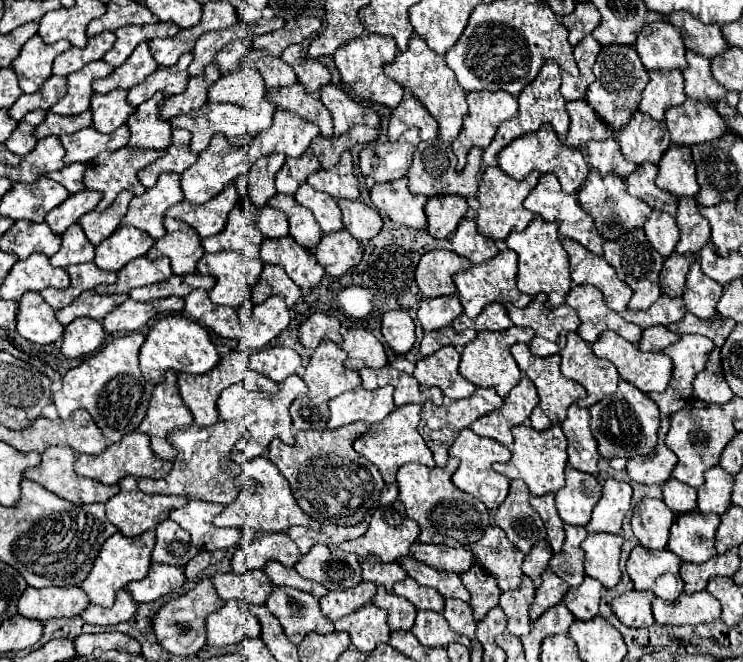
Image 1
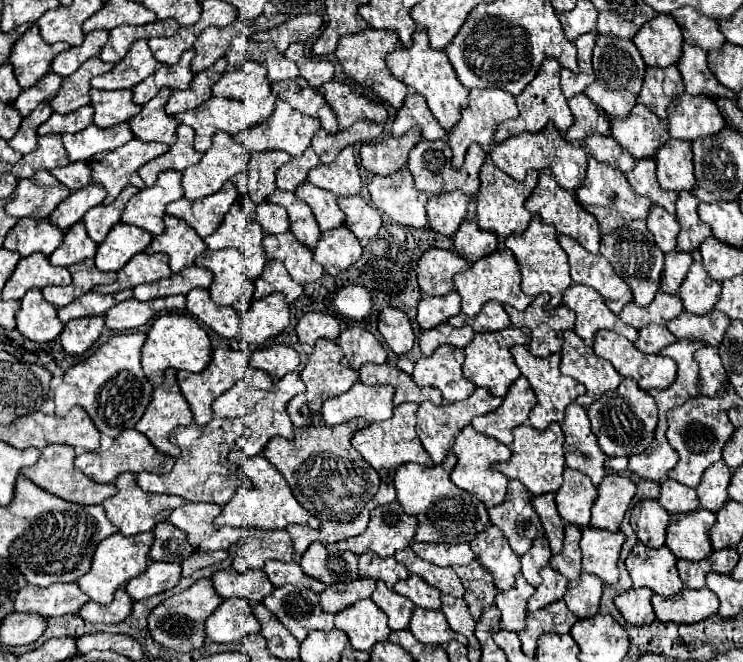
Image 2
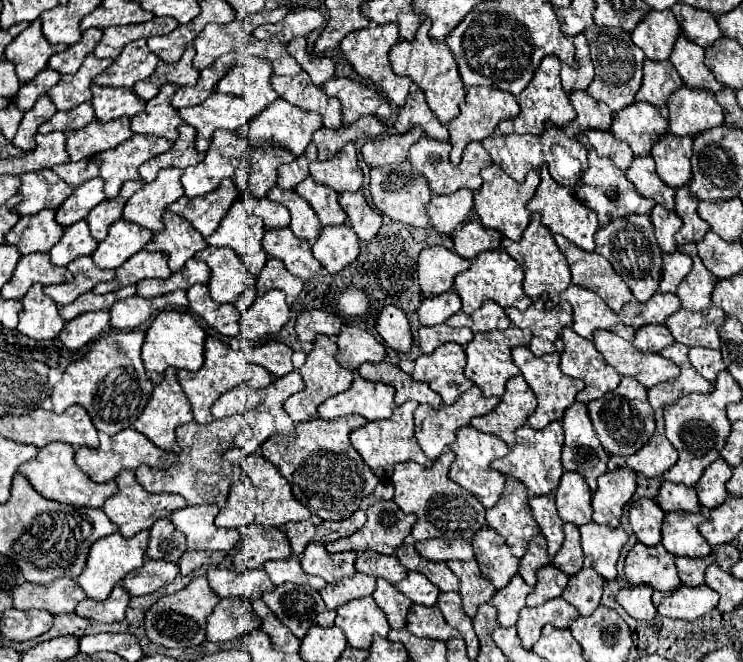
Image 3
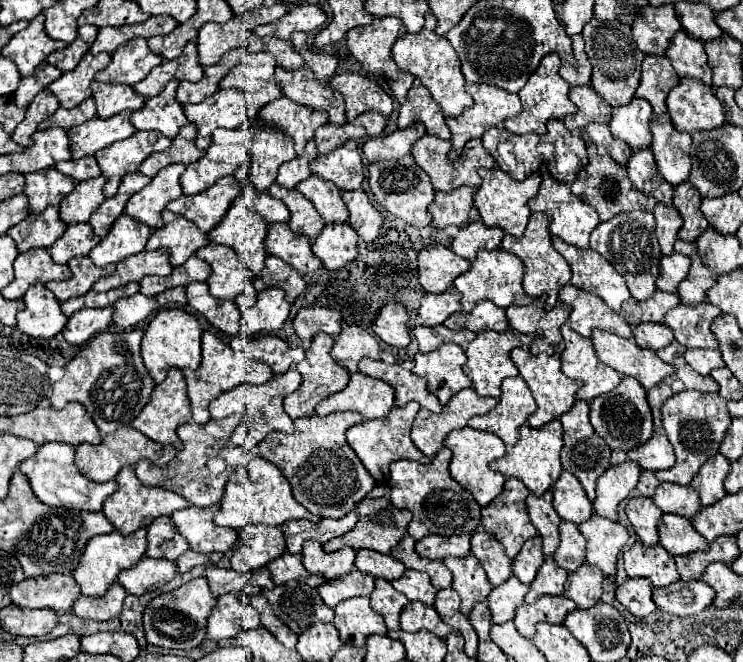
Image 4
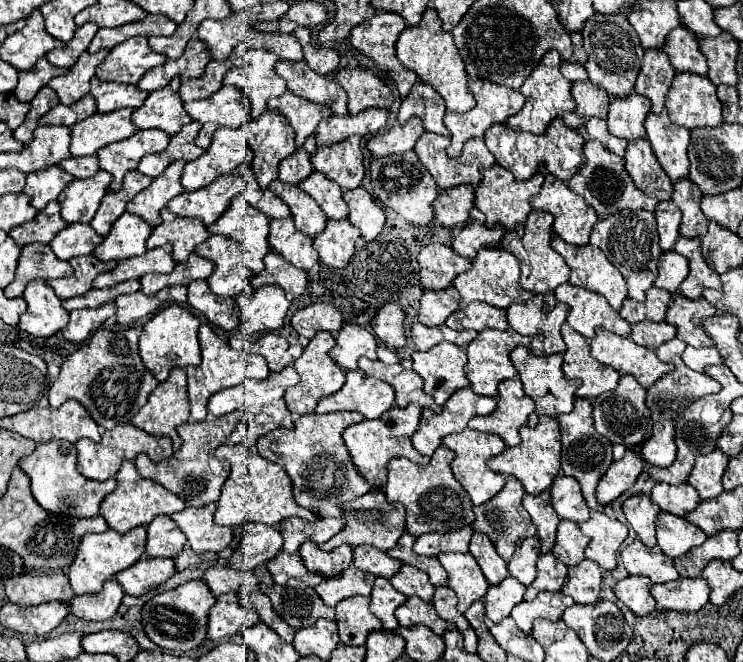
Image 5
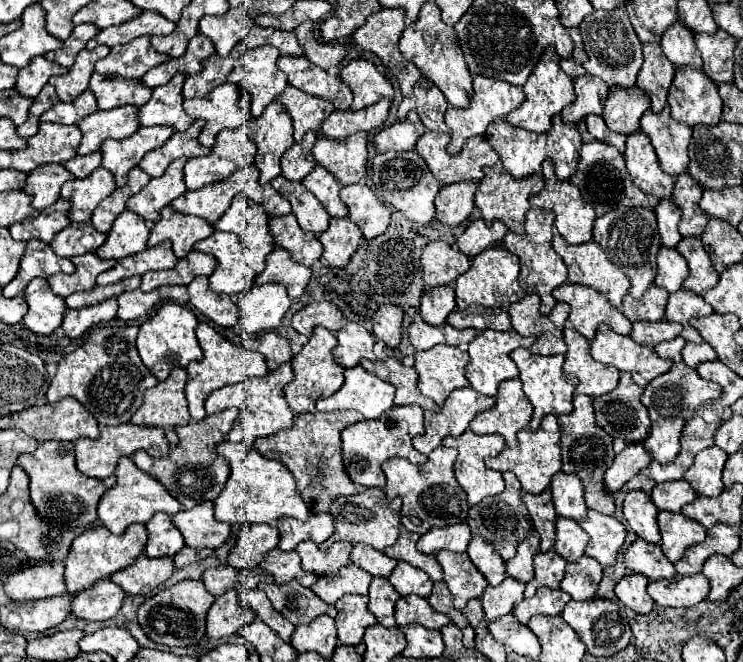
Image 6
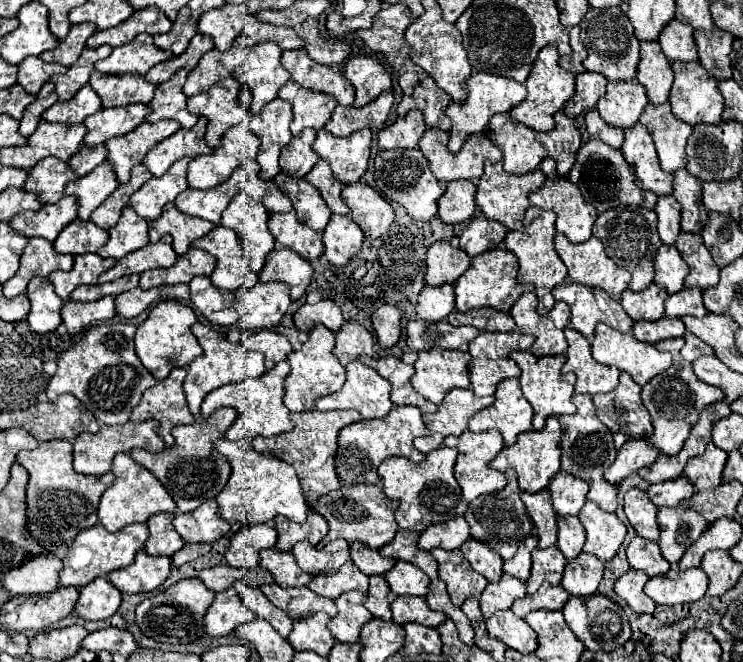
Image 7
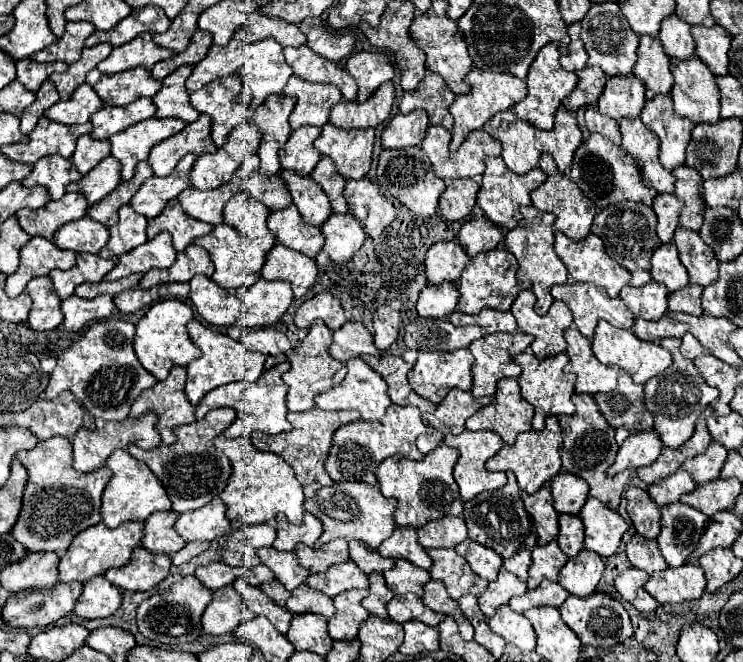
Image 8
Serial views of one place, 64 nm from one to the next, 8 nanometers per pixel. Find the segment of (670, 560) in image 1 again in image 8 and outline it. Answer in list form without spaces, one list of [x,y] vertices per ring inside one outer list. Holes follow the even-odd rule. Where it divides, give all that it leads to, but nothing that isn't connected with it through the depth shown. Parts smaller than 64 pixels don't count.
[[[634,534],[630,538],[630,542],[626,544],[626,556],[634,568],[640,568],[648,574],[668,568],[666,560],[662,558],[662,554],[658,550],[658,542],[650,540],[646,536],[640,536],[640,534]]]

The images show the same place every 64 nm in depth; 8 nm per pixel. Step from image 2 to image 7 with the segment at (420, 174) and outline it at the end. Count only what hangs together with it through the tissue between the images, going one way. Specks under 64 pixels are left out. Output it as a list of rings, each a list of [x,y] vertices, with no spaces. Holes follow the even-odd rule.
[[[428,128],[424,132],[424,136],[420,138],[420,144],[418,144],[422,154],[430,162],[430,170],[442,182],[450,182],[450,180],[458,180],[458,178],[470,178],[470,180],[472,178],[480,178],[482,172],[484,172],[484,160],[490,160],[490,162],[500,162],[502,160],[500,148],[496,144],[492,144],[492,140],[488,140],[488,136],[484,132],[468,136],[468,140],[462,144],[458,154],[448,152],[446,144],[448,144],[448,132],[438,130],[438,128]]]

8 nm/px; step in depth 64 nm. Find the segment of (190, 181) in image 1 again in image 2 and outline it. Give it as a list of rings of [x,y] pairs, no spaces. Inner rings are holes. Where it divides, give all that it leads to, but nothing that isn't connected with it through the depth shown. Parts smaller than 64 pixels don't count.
[[[216,132],[212,138],[212,148],[204,154],[204,158],[182,172],[184,196],[188,200],[196,200],[214,194],[224,182],[244,170],[248,160],[250,154],[244,144],[236,142],[228,132]]]

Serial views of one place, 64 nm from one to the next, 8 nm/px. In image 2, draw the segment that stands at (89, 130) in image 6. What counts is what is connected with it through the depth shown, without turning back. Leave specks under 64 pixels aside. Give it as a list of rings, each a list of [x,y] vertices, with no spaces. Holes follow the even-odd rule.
[[[128,122],[116,124],[116,128],[112,128],[112,130],[96,128],[94,124],[90,124],[88,128],[84,128],[76,134],[64,134],[62,136],[64,146],[68,150],[68,156],[70,156],[70,162],[90,160],[98,152],[116,150],[132,138],[134,136],[132,136],[132,130],[130,130]]]

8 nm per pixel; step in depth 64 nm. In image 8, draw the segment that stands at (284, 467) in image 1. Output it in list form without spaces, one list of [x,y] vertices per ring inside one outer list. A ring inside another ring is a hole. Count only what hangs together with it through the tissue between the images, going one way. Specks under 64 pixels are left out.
[[[310,408],[304,412],[288,412],[288,422],[294,426],[290,432],[280,432],[280,434],[272,434],[272,436],[266,436],[264,432],[252,432],[252,444],[258,450],[266,450],[266,452],[274,452],[274,454],[282,456],[294,468],[296,478],[304,488],[304,496],[312,498],[320,486],[332,484],[332,478],[324,470],[324,460],[326,460],[328,448],[332,446],[332,434],[342,424],[348,424],[354,420],[360,420],[360,414],[356,410],[326,412],[320,408]]]

